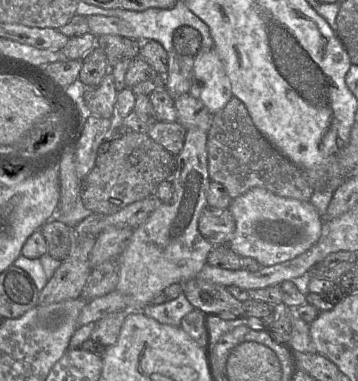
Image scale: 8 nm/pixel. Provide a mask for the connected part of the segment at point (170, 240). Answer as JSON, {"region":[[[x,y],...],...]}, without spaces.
{"region":[[[199,128],[187,129],[181,152],[176,156],[176,170],[171,178],[173,196],[169,203],[159,203],[148,219],[134,229],[131,239],[117,259],[119,280],[116,290],[126,297],[127,309],[143,311],[165,288],[174,283],[186,283],[197,277],[213,249],[198,230],[198,220],[207,205],[207,190],[211,182],[208,174],[207,132]]]}

